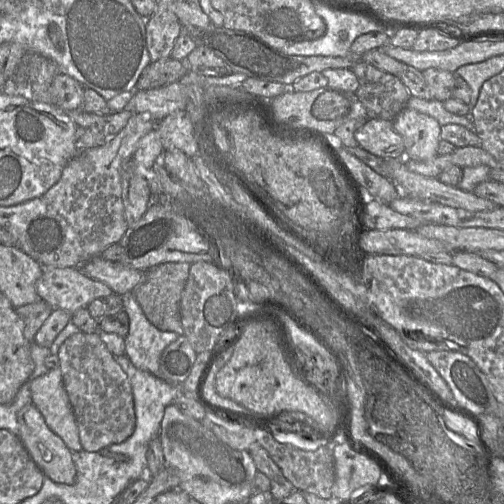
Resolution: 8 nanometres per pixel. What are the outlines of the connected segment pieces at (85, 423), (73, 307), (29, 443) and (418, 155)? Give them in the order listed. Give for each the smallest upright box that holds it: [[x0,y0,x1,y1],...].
[[57,331,136,452],[36,267,113,314],[17,403,76,485],[392,107,441,161]]

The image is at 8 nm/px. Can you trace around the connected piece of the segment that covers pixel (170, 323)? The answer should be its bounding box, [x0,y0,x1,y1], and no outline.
[132,263,190,335]

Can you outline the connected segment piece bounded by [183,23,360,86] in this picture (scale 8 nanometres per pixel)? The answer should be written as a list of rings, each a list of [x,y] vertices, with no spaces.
[[[212,23],[207,27],[183,26],[183,32],[193,39],[196,47],[205,46],[210,48],[230,67],[232,73],[241,73],[248,78],[275,81],[286,86],[291,86],[295,81],[312,72],[322,72],[326,69],[336,68],[351,69],[360,60],[358,56],[351,54],[345,57],[286,55],[273,49],[252,33],[227,29],[215,26]]]

